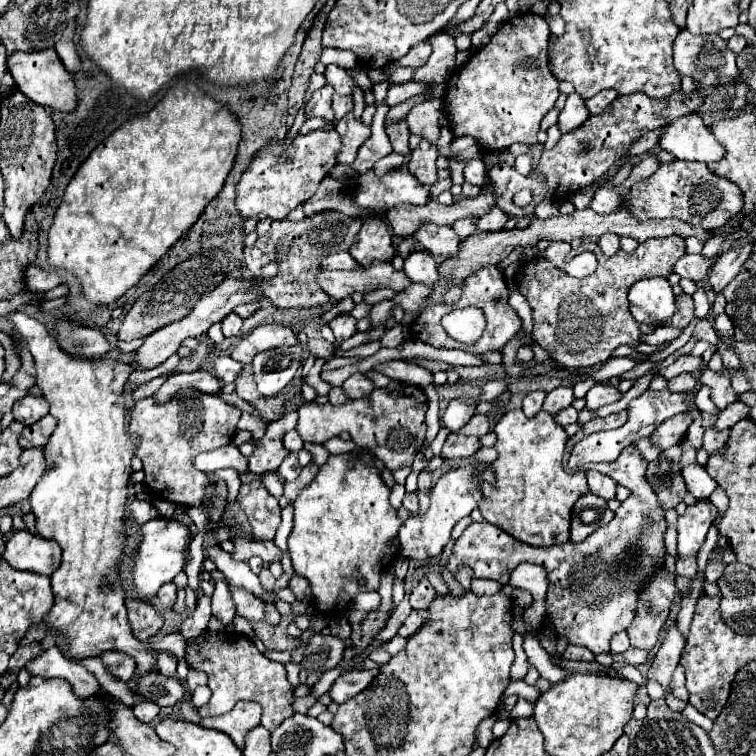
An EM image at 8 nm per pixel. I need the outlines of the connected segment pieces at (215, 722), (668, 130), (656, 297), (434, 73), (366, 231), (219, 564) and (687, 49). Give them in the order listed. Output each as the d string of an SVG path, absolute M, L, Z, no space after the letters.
M239 701L229 713L219 717L205 717L199 721L199 725L227 733L233 739L233 743L239 749L243 749L245 733L255 725L259 725L259 719L261 719L261 707L257 703Z
M687 113L663 125L659 145L661 149L673 153L677 159L685 161L711 163L719 161L725 155L725 149L721 149L697 113Z
M655 277L639 281L629 289L629 309L635 321L645 325L669 323L677 311L675 295L667 279Z
M439 32L430 37L432 54L425 65L418 68L412 78L413 81L426 83L445 83L451 73L456 70L455 58L457 48L454 38Z
M379 217L363 219L363 227L357 233L357 241L349 247L351 257L361 265L369 265L373 259L391 261L393 259L393 243L389 227Z
M205 545L205 557L215 563L215 567L225 575L225 581L231 587L245 589L251 595L255 595L255 597L259 597L259 599L263 599L267 603L275 603L277 601L277 591L289 583L289 577L287 575L281 575L275 581L275 587L271 591L265 591L261 587L257 575L251 573L251 569L249 569L249 565L245 561L235 561L231 553L223 551L217 545Z
M683 29L675 39L675 69L681 77L691 77L699 89L733 85L739 73L735 57L737 55L727 47L727 43L719 35L691 35L687 29Z

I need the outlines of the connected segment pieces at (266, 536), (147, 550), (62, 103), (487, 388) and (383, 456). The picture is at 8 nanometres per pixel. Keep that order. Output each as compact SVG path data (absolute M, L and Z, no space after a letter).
M261 481L241 485L237 503L247 515L255 541L269 541L275 537L275 531L281 523L281 507L277 499L261 485Z
M151 519L141 525L141 543L135 551L133 565L131 565L131 587L137 591L141 599L149 599L157 595L159 587L163 583L173 581L173 577L183 569L185 565L185 555L183 549L189 541L189 529L187 525L179 521L169 521L169 519Z
M41 49L41 51L13 51L7 55L7 69L11 77L17 83L17 89L23 91L31 101L39 105L49 105L51 109L57 111L73 111L73 105L77 103L75 95L75 85L71 73L61 65L61 59L57 57L55 49Z
M487 381L487 383L481 385L481 395L479 395L477 401L479 401L479 403L481 403L481 401L493 401L493 399L497 399L505 389L507 389L507 387L505 387L503 381Z
M393 381L387 389L375 389L365 399L351 399L341 407L331 403L317 405L315 401L299 405L299 421L297 433L303 441L323 443L341 431L349 431L355 445L369 449L379 461L385 463L389 471L397 471L401 467L411 467L415 455L421 449L425 437L425 411L427 411L427 397L423 389L413 385L405 385L401 381Z

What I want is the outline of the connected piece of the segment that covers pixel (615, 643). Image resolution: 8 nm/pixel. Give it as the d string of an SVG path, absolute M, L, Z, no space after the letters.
M625 631L613 635L613 639L611 639L611 655L621 655L621 653L625 653L629 647L631 647L631 643L629 643L629 637L627 637Z

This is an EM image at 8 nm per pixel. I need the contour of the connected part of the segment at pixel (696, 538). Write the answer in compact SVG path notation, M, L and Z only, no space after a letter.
M699 499L695 505L689 505L685 515L677 521L677 557L697 557L701 545L705 543L705 535L717 515L715 505L709 499Z

